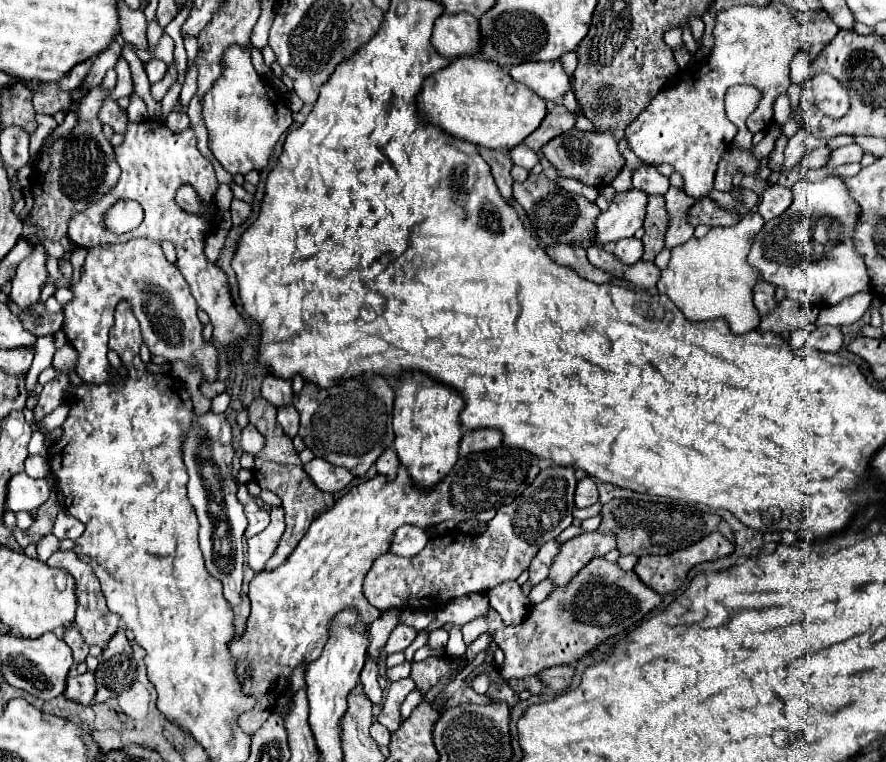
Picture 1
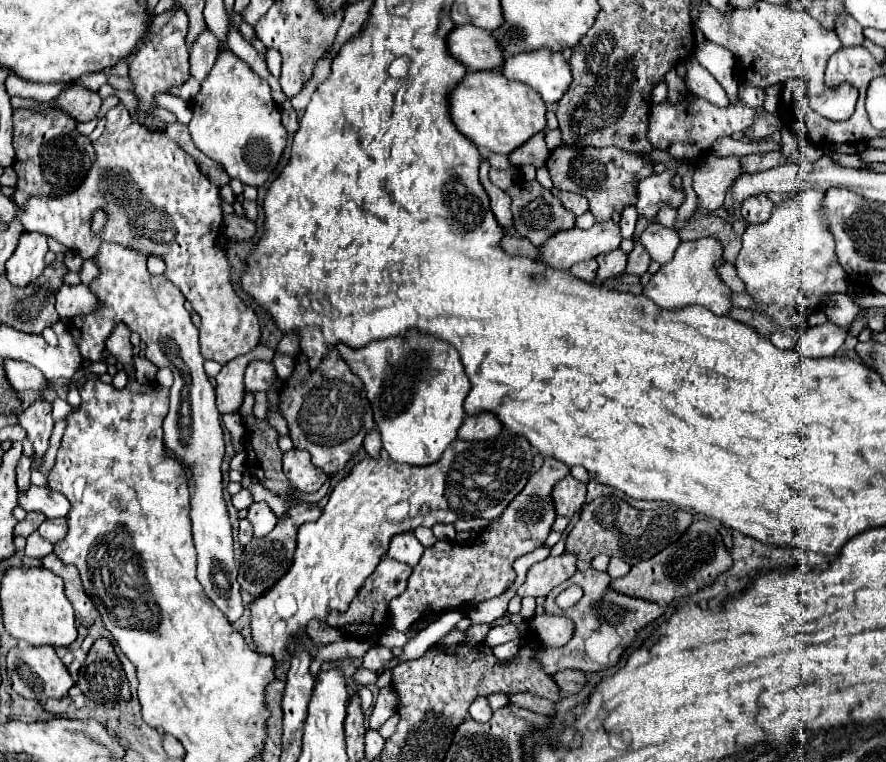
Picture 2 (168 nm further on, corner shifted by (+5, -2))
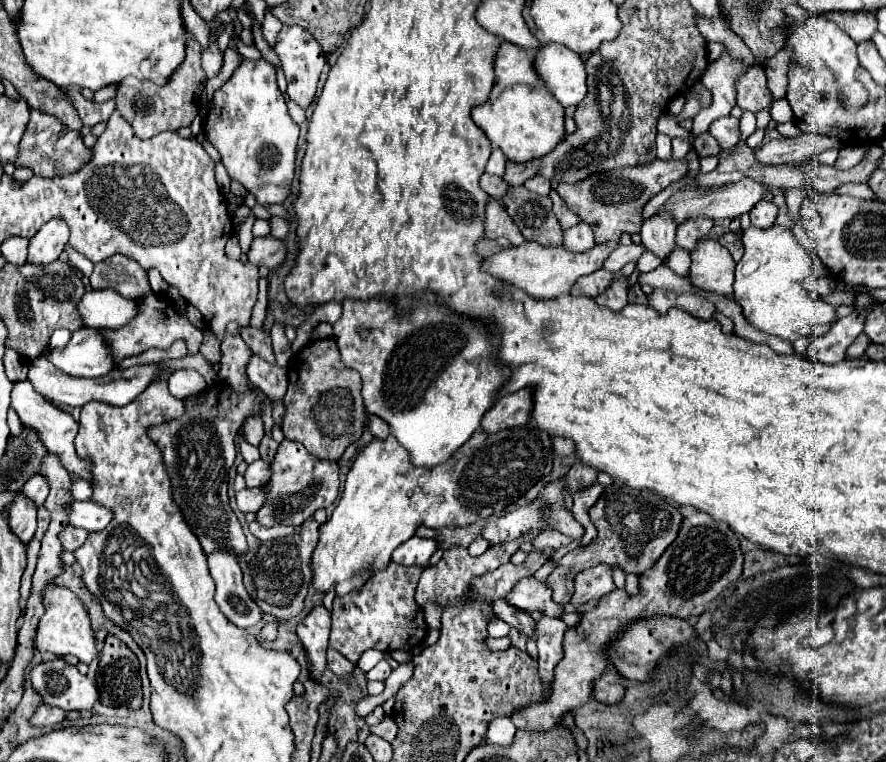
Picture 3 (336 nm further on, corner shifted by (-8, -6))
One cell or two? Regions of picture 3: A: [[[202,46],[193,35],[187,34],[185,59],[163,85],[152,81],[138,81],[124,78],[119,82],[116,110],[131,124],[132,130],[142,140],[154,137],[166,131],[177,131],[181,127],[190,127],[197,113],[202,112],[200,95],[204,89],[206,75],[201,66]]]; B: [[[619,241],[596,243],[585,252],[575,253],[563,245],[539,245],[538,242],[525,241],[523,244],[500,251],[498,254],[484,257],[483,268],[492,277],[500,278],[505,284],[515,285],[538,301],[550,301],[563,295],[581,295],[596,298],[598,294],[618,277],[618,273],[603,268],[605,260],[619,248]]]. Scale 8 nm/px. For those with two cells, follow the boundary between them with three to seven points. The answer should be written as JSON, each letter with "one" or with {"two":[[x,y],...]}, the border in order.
{"A":"one","B":{"two":[[602,268],[581,276],[570,287],[570,292]]}}

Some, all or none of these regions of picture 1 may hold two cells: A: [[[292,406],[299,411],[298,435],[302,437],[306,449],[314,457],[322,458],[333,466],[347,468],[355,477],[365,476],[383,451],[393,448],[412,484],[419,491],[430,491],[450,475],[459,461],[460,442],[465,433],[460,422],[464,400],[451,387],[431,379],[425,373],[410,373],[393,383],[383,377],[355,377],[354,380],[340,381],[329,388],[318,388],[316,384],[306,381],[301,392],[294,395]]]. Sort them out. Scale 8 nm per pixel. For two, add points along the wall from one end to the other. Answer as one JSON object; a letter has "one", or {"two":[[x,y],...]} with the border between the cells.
{"A":{"two":[[393,383],[392,427],[394,440],[392,447]]}}

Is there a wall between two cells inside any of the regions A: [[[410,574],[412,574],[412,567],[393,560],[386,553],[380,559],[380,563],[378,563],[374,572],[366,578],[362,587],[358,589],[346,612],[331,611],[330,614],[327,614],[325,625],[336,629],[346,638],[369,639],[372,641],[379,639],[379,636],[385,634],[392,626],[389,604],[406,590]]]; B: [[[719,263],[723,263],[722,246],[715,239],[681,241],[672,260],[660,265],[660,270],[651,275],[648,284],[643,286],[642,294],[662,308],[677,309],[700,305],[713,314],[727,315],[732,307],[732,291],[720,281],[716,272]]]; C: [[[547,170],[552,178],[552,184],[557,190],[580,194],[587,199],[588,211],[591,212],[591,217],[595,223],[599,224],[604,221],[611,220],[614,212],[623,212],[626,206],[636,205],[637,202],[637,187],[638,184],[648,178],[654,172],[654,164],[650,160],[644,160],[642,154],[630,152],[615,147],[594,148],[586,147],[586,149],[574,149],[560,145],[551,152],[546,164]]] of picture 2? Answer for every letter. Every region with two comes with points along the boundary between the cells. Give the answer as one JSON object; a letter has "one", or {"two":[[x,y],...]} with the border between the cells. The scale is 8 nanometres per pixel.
{"A":"one","B":"one","C":"one"}

